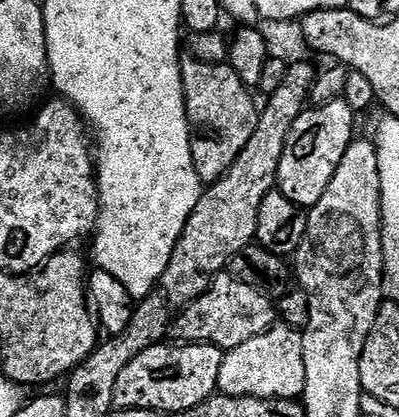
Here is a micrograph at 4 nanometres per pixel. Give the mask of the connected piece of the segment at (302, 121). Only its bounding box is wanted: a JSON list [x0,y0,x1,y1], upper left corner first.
[277,99,356,210]

